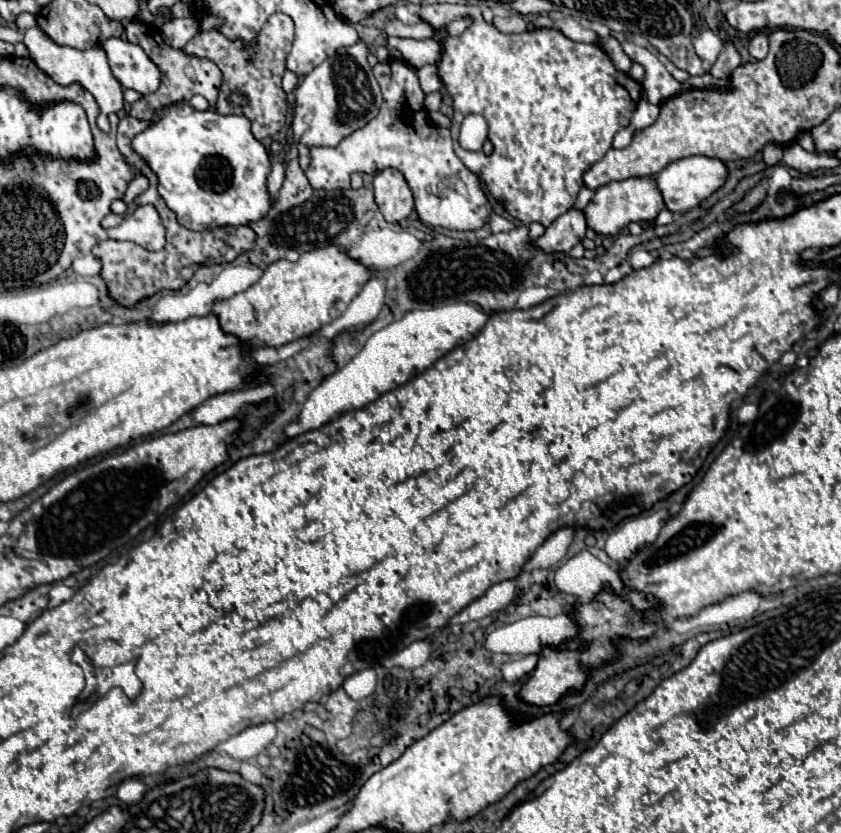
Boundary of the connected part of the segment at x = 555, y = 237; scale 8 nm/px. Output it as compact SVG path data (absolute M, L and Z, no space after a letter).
M569 209L565 215L553 221L553 225L547 227L545 235L535 241L535 245L547 253L567 253L571 247L575 247L587 233L587 219L581 209Z

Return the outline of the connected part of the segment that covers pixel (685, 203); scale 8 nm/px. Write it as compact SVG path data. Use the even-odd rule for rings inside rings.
M695 155L695 157L679 159L679 161L667 165L655 177L655 181L663 193L667 209L673 213L685 213L685 211L697 207L701 201L705 201L711 193L715 193L727 181L727 175L729 175L727 165L721 159L709 159L705 155Z

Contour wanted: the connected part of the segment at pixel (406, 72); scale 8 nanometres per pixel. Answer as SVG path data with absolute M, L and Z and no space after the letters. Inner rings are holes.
M389 57L387 63L377 63L373 67L373 74L377 79L381 91L383 91L383 107L379 111L379 115L369 121L363 129L357 129L353 135L345 137L337 147L313 147L311 149L311 165L305 171L309 183L313 189L349 189L349 175L351 173L371 173L375 175L377 171L383 171L387 167L395 167L399 169L409 185L411 191L415 195L415 211L419 215L419 219L425 225L431 227L443 227L449 231L477 231L481 229L485 223L489 223L489 217L493 213L491 203L481 187L481 179L477 173L469 171L461 159L457 159L455 151L453 151L453 141L451 141L451 131L431 125L429 121L429 113L423 105L425 101L425 93L419 87L419 79L413 67L409 67L409 63L405 63L403 59L393 59Z

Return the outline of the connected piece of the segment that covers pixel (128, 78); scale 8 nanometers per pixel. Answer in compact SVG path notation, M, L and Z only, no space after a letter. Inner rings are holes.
M113 37L103 43L113 75L127 89L135 89L141 95L157 91L161 83L161 73L157 65L145 55L141 47L125 39Z

